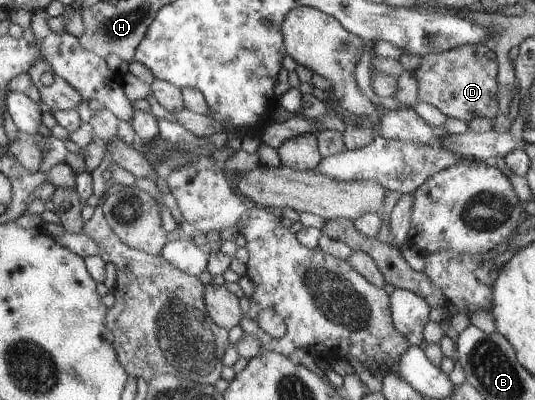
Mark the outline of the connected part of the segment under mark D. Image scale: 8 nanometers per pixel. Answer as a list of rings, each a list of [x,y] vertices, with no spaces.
[[[460,44],[449,50],[420,56],[418,69],[413,75],[419,83],[418,101],[433,105],[447,117],[465,122],[474,118],[496,118],[499,111],[499,63],[496,54],[485,44]]]

